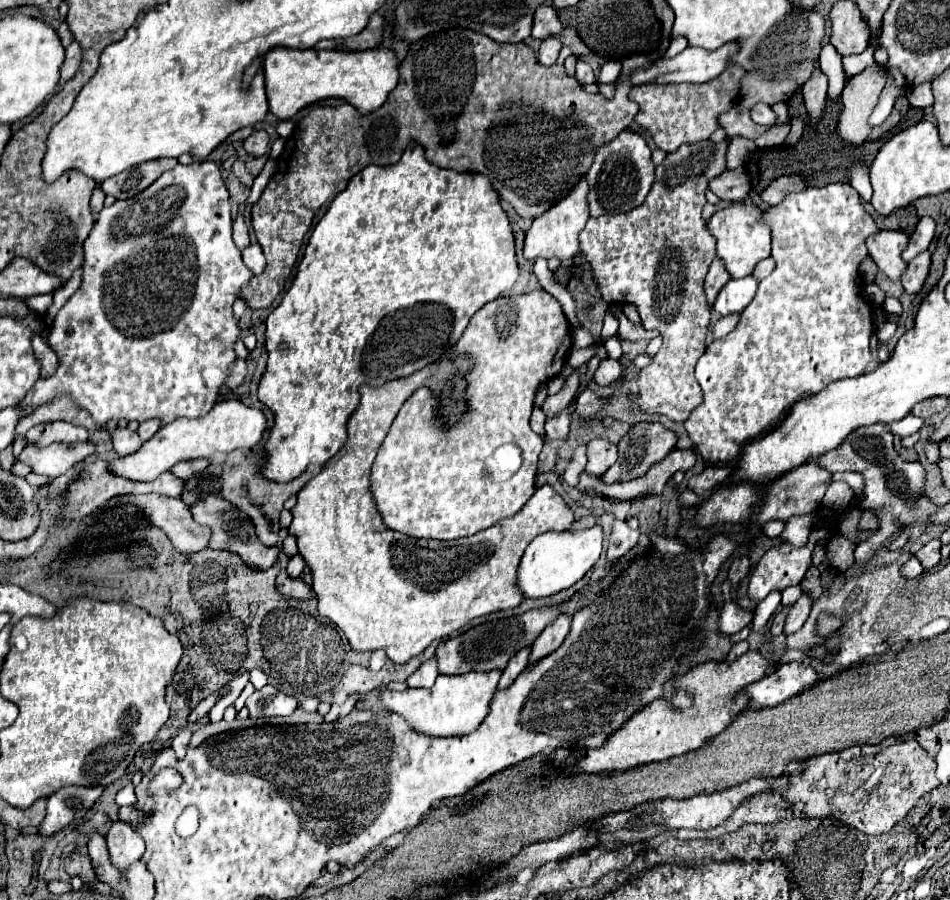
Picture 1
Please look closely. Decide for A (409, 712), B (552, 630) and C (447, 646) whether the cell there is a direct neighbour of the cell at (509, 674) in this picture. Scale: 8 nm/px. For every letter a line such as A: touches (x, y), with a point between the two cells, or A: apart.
A: touches (498, 680)
B: touches (530, 654)
C: touches (516, 653)

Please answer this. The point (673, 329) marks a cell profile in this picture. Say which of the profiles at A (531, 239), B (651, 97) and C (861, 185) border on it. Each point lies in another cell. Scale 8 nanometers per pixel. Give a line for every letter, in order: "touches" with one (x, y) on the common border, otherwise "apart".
A: touches (578, 235)
B: touches (687, 143)
C: apart

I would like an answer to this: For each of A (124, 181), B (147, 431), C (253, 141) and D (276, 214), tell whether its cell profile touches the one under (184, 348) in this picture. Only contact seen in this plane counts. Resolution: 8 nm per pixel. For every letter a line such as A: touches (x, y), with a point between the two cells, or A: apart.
A: touches (148, 186)
B: touches (152, 418)
C: apart
D: touches (242, 286)

